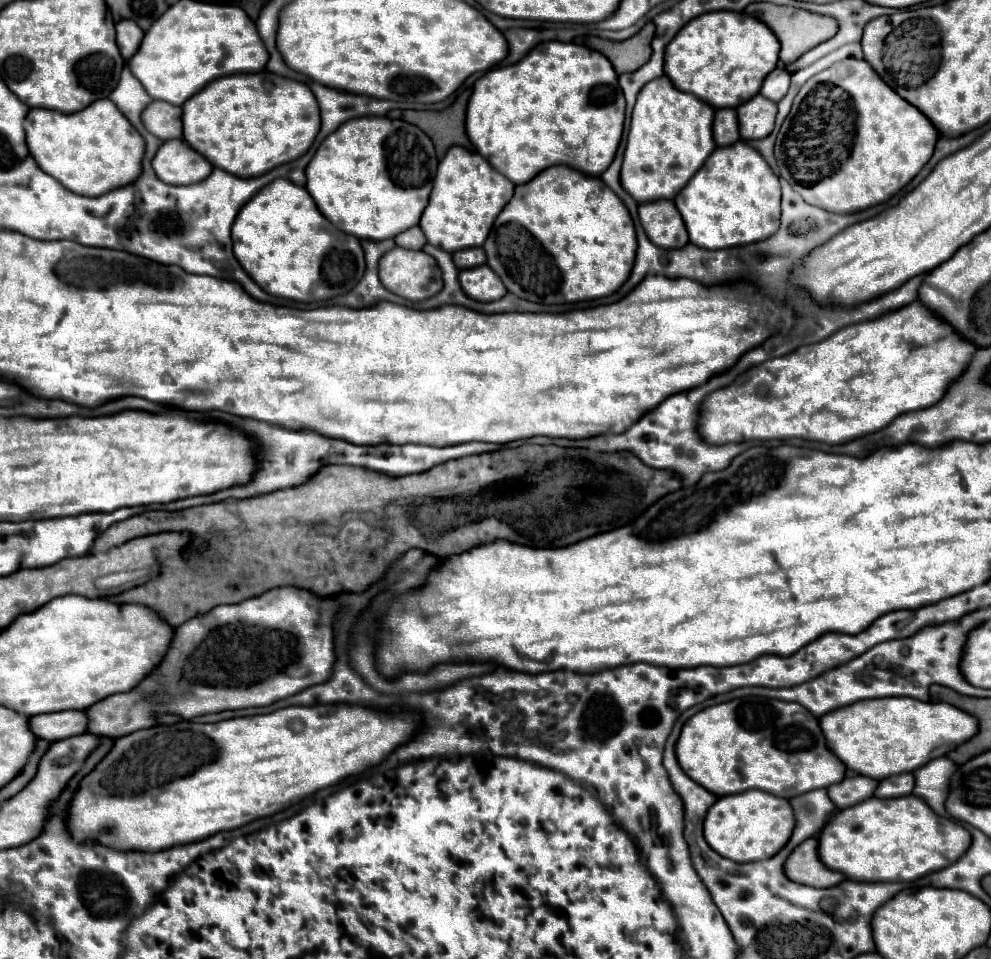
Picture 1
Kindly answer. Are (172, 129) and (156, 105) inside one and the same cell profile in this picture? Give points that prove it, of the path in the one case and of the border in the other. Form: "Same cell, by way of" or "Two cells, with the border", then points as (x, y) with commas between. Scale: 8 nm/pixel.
Same cell, by way of (154, 124)

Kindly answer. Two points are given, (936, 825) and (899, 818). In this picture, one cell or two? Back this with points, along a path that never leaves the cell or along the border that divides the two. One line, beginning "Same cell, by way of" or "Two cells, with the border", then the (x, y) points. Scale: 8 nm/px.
Same cell, by way of (918, 820)

